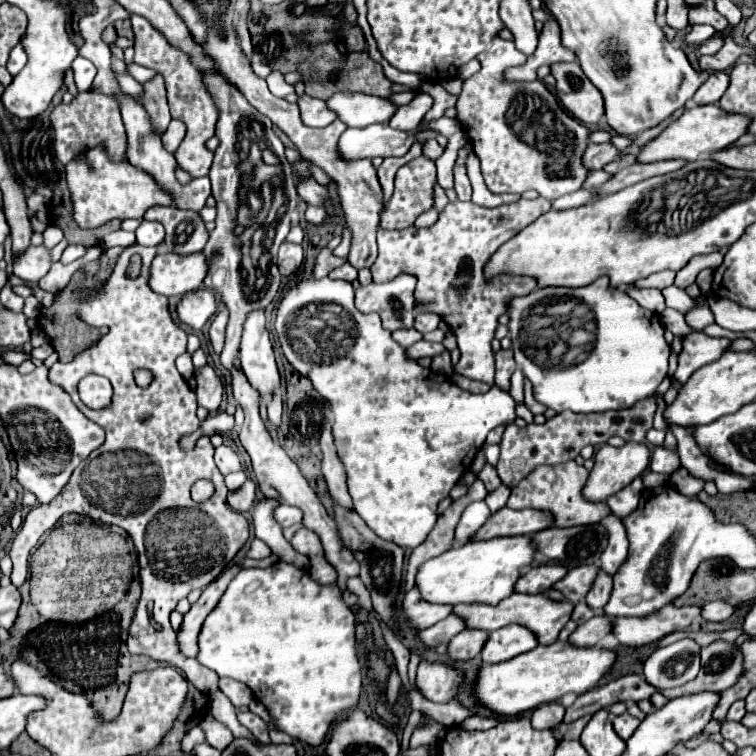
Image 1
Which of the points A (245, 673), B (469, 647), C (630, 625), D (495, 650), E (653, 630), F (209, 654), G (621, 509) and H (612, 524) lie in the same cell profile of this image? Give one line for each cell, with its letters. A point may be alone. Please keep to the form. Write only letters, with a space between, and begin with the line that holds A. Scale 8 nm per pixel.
A F
B
C E
D
G
H

